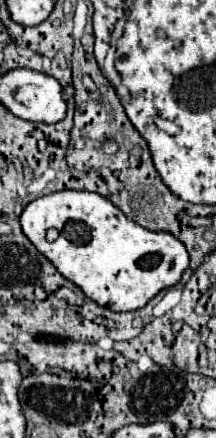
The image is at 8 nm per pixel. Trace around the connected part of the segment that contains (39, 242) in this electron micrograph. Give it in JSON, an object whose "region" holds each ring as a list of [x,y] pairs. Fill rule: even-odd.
{"region":[[[57,191],[31,201],[21,213],[21,227],[27,239],[57,267],[57,271],[73,281],[83,293],[95,303],[109,307],[111,311],[135,311],[145,307],[159,291],[179,283],[181,275],[189,267],[189,255],[183,243],[167,231],[151,231],[135,221],[127,219],[125,213],[115,207],[107,197],[91,191]],[[47,229],[57,229],[57,241],[49,243],[45,239]]]}

